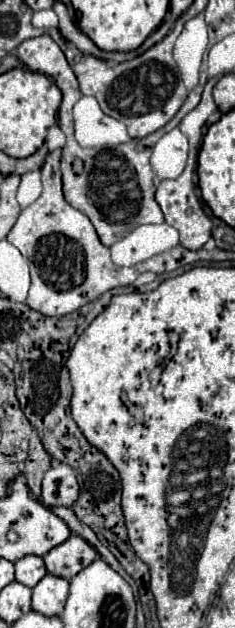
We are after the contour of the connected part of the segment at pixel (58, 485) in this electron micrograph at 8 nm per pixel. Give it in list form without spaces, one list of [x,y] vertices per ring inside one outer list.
[[[53,463],[43,477],[41,499],[45,505],[73,505],[79,497],[75,471],[67,463]]]

